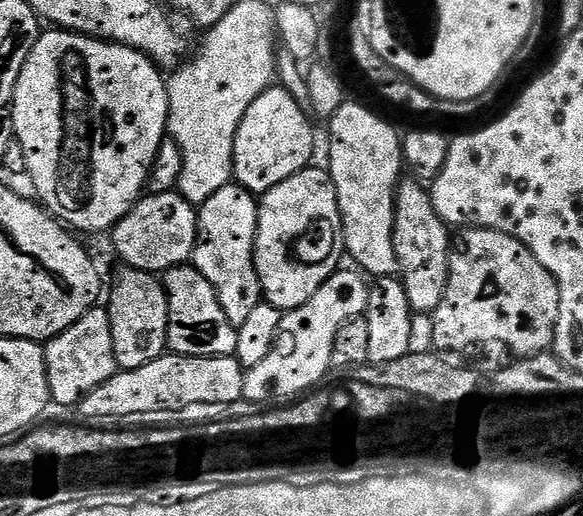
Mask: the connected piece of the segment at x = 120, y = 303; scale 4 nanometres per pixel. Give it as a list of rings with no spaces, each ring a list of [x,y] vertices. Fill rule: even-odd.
[[[118,267],[113,285],[108,285],[107,311],[111,318],[111,338],[115,341],[115,362],[118,369],[135,370],[166,355],[169,342],[169,299],[164,283],[154,273]]]

